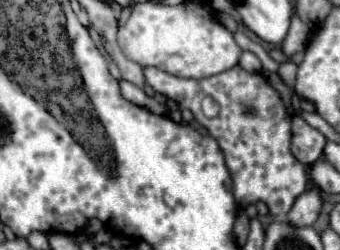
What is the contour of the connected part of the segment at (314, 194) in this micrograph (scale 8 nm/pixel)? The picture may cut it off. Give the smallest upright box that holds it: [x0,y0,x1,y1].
[288,187,322,225]

